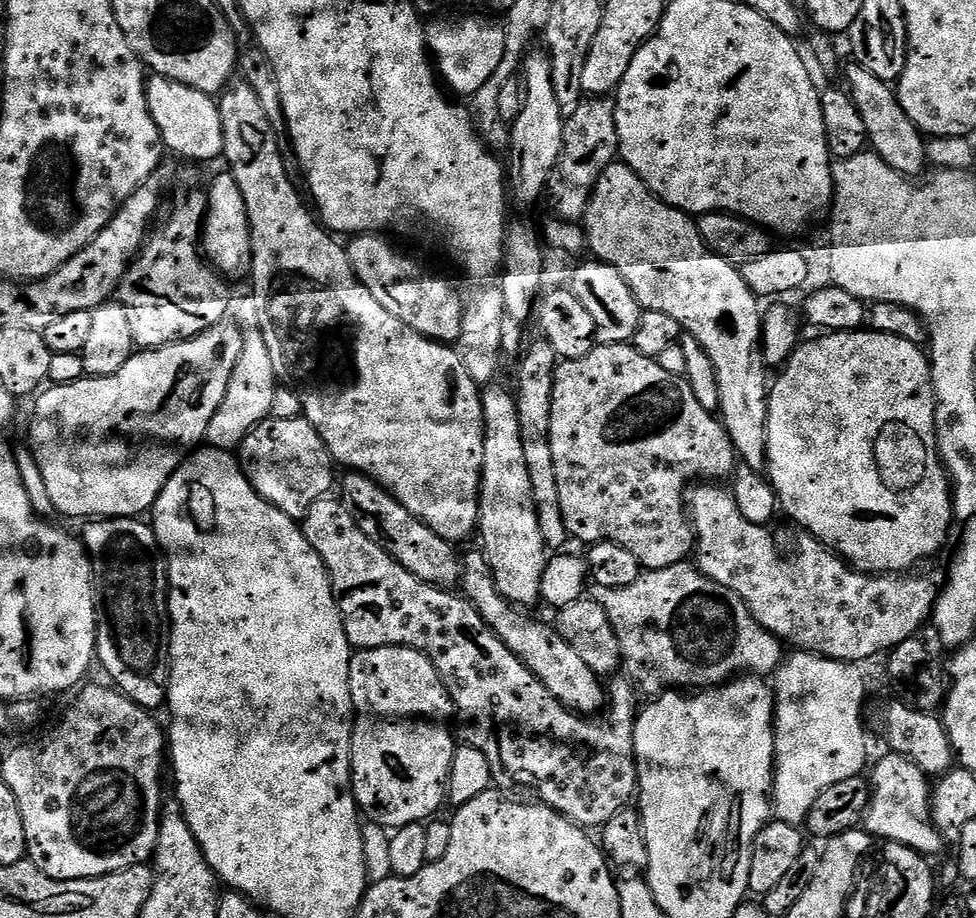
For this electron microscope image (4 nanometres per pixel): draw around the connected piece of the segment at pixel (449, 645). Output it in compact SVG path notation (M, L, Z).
M339 499L315 500L303 518L302 527L332 580L332 593L342 614L348 643L356 650L402 646L422 653L431 662L432 668L438 670L440 682L448 691L451 707L455 715L456 712L460 715L460 724L464 727L463 743L486 754L492 783L497 789L521 788L524 792L533 792L539 803L553 808L585 830L603 829L614 814L633 803L638 792L634 754L638 692L631 680L613 679L613 684L607 685L608 720L585 718L574 713L562 706L562 702L558 702L558 698L542 686L540 679L493 634L488 623L480 617L480 611L467 598L414 578L414 574L390 558L382 546L370 542L370 538L362 534L358 522L354 522Z

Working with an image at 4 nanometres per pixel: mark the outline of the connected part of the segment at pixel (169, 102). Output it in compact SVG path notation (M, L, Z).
M153 75L147 81L148 109L160 131L160 143L184 160L217 160L224 155L224 127L220 117L220 105L209 93L194 90L185 84L174 82L165 76Z

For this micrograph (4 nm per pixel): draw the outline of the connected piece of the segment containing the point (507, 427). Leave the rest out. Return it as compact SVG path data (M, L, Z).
M496 384L493 388L485 387L482 392L482 399L484 402L484 457L482 458L482 474L480 475L480 523L478 525L478 540L482 545L482 551L486 562L492 571L494 582L498 586L500 595L504 596L511 604L517 606L528 606L524 604L537 604L541 603L540 591L542 590L542 574L544 568L548 564L550 556L542 542L542 530L538 530L538 514L534 506L534 498L532 497L532 483L530 482L530 470L526 470L526 450L522 442L522 430L518 426L518 406L516 405L515 395L511 391L508 392L502 385Z

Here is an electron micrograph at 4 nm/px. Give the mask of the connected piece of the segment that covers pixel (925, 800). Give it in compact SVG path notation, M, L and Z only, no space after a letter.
M887 754L871 769L872 800L864 818L863 827L871 832L877 841L902 842L902 846L910 846L915 852L926 857L935 858L946 841L932 820L930 807L930 778L914 762L905 756Z

